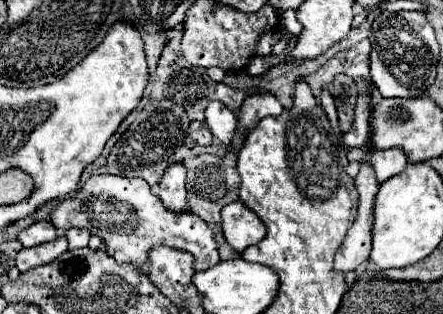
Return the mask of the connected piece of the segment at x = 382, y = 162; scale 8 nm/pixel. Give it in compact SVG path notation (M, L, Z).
M387 148L383 152L369 152L369 154L365 154L361 150L349 150L347 156L349 156L349 160L363 160L365 158L367 162L371 162L379 184L383 184L391 176L401 174L407 166L407 156L401 148Z

